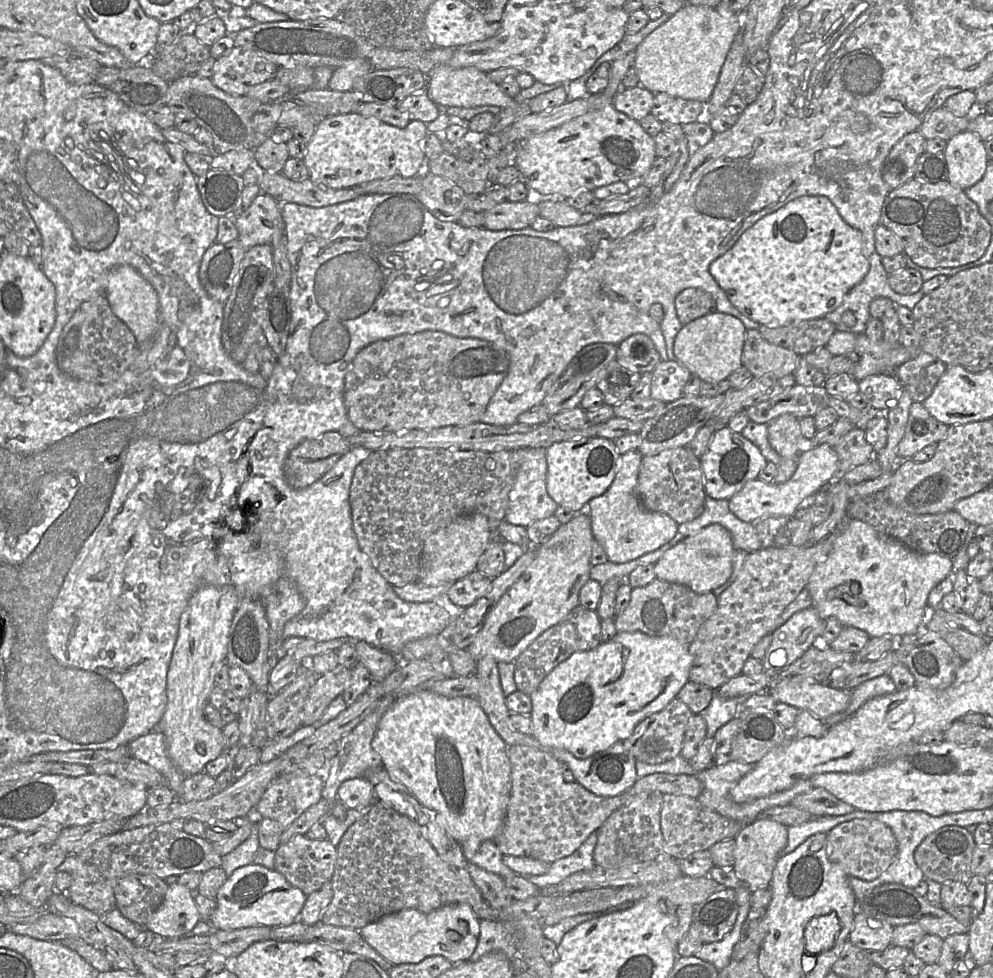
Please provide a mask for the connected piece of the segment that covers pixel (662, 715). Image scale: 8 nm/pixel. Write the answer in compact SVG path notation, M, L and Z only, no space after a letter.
M675 698L662 710L640 721L632 734L622 742L636 760L648 764L666 762L680 754L688 721L692 715L689 707Z

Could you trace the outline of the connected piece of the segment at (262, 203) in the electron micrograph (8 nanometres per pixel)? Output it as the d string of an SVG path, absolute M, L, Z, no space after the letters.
M260 193L237 218L238 240L245 249L270 244L273 249L284 237L284 221L280 203L272 196Z

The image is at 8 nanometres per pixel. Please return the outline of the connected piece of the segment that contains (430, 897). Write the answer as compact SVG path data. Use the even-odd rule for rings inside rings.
M374 802L362 817L343 834L336 847L337 860L332 877L333 896L320 923L361 930L383 916L403 909L415 909L429 913L444 905L466 903L479 920L497 920L497 913L482 896L476 885L466 885L451 867L440 857L420 828L408 817L386 805Z

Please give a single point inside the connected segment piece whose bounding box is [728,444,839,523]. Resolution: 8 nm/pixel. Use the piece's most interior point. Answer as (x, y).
(817, 466)

